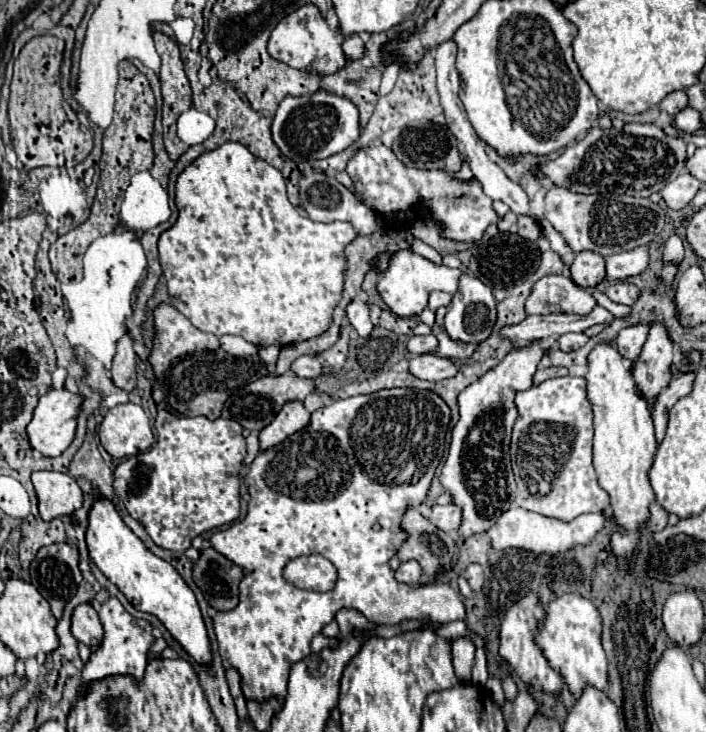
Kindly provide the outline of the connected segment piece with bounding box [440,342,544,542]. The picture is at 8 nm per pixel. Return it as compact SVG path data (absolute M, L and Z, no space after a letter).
M538 342L514 350L496 368L486 372L458 396L460 420L452 430L448 458L440 474L442 486L462 508L464 518L458 530L458 542L472 534L486 532L514 502L516 482L510 468L510 434L518 418L514 394L532 386L532 376L542 356L544 350Z

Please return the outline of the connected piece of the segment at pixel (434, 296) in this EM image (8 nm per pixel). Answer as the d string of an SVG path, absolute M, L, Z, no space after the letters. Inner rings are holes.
M432 292L430 294L428 308L436 312L440 306L450 306L450 302L452 302L452 296L450 294L446 294L446 292Z

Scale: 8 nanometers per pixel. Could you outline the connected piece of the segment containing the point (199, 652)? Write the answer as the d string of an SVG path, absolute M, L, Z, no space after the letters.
M94 494L94 506L88 514L86 544L90 558L100 572L116 584L116 588L132 602L136 610L154 614L170 630L170 634L182 644L182 648L198 662L210 664L210 642L208 632L192 590L186 586L182 576L162 558L154 556L142 540L122 522L114 504L100 494Z

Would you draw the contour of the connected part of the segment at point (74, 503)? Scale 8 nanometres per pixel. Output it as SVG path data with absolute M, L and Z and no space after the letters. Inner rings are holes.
M34 472L32 484L38 494L38 508L42 520L72 514L82 506L82 490L76 480L62 472Z

